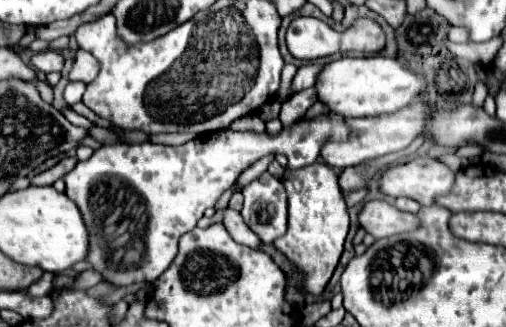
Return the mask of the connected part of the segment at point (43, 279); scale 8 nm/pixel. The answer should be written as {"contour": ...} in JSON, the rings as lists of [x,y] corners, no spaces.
{"contour":[[[44,272],[28,290],[29,296],[32,297],[43,297],[43,296],[48,296],[50,295],[50,292],[52,291],[52,274],[48,274],[48,272]]]}

